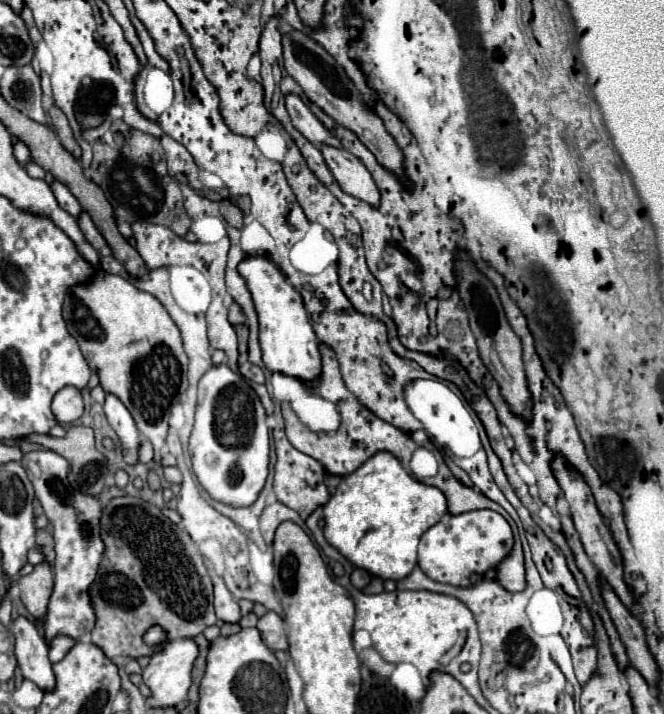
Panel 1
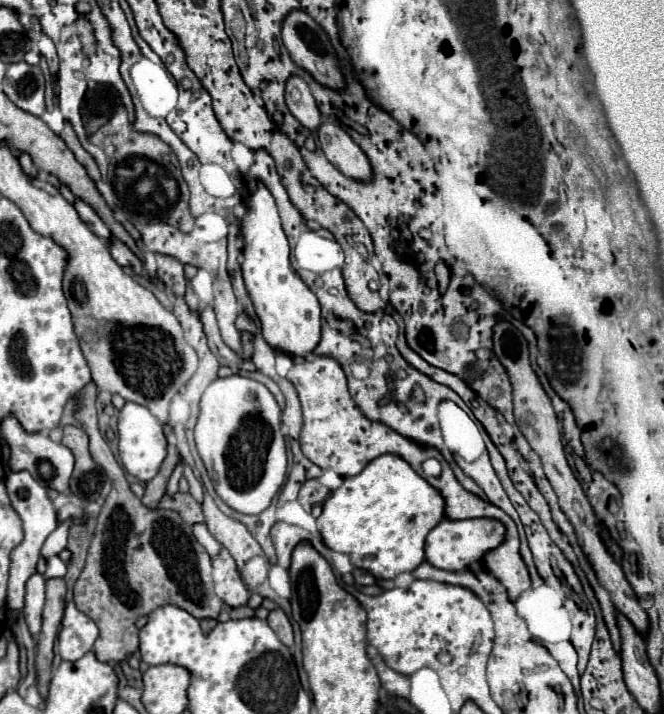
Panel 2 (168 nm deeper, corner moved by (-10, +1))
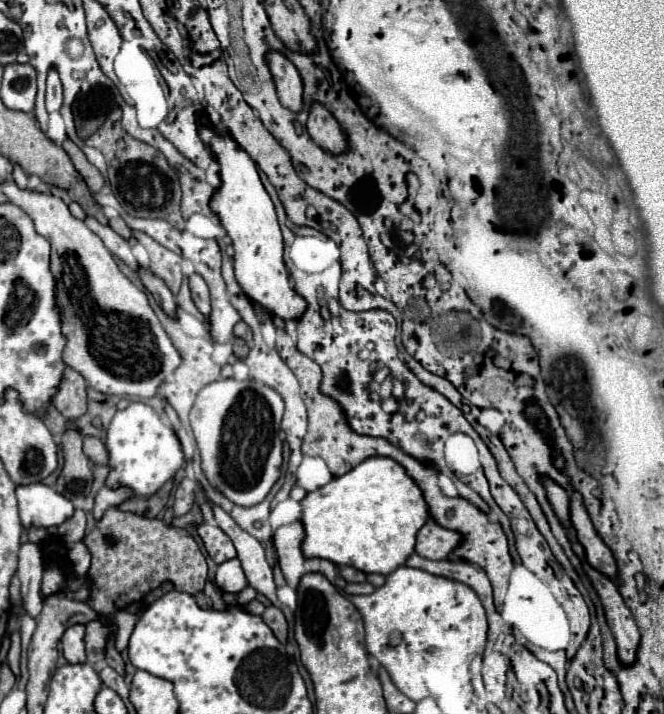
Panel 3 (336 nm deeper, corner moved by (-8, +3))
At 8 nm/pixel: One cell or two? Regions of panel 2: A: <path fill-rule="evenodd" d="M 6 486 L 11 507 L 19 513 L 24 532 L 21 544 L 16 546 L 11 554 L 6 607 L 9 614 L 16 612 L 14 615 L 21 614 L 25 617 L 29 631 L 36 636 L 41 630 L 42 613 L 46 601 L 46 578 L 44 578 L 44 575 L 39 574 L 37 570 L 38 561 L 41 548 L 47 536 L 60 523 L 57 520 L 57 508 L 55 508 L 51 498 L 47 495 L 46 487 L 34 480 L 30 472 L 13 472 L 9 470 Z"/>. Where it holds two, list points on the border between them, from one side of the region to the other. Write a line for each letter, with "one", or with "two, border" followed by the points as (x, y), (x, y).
A: two, border (36, 569), (24, 584), (21, 613)

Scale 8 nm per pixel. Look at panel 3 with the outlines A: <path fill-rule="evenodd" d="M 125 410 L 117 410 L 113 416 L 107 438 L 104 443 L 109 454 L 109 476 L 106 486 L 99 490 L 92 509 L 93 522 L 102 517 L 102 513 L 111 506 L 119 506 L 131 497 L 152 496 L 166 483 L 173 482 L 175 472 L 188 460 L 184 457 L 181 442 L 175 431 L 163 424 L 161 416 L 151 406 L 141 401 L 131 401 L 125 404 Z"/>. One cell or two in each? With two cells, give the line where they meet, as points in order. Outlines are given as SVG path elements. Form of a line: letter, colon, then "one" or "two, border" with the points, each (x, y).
A: two, border (106, 486), (126, 485), (133, 492), (134, 496)

